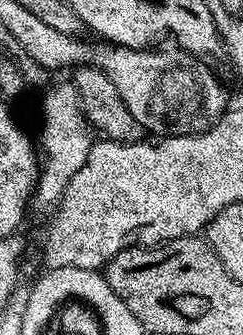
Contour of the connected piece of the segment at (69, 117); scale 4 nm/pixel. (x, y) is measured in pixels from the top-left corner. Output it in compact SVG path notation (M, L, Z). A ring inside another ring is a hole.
M74 82L59 83L56 87L48 86L42 95L43 124L39 127L37 143L41 148L43 163L41 162L39 167L39 180L35 183L35 193L31 197L30 206L34 210L36 207L39 211L51 213L59 206L61 197L69 181L73 181L77 169L81 169L81 165L85 165L89 157L89 149L93 142L93 128L83 116L83 107L79 104L79 94Z

